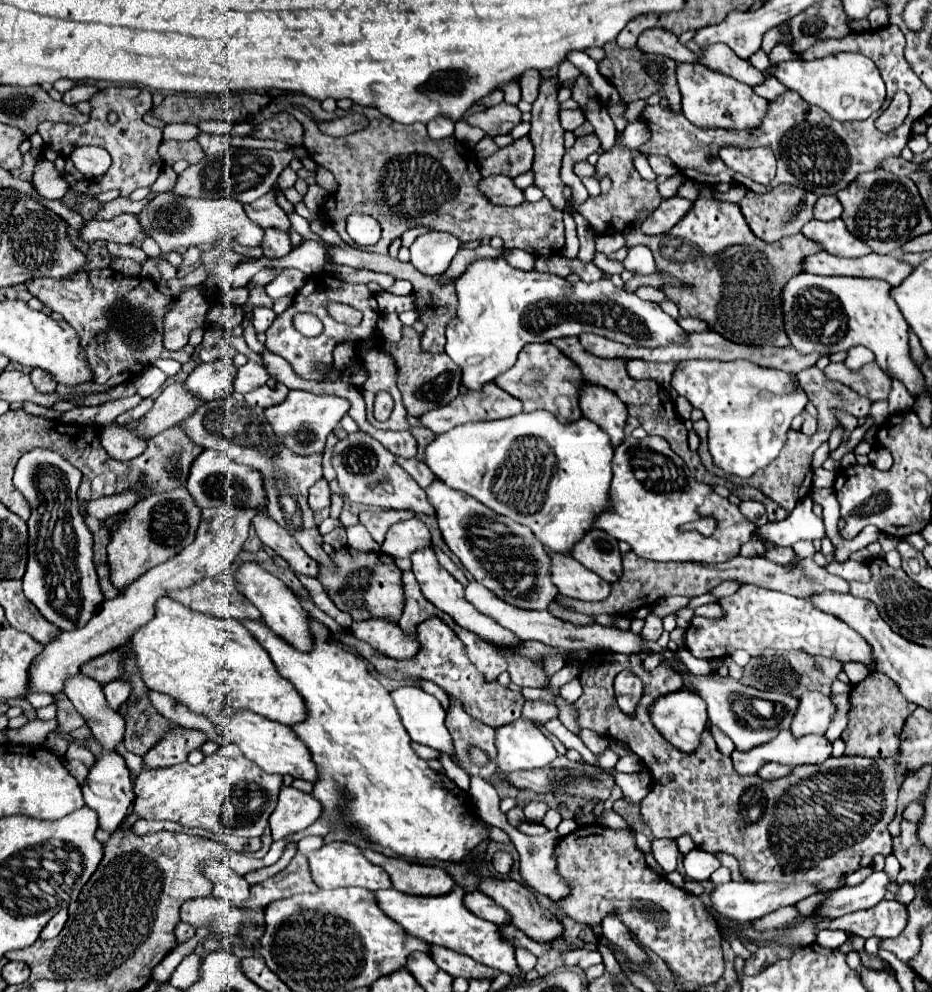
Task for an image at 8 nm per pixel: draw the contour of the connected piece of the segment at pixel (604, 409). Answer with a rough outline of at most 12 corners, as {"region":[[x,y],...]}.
{"region":[[584,384],[580,410],[610,436],[624,440],[628,412],[616,394]]}

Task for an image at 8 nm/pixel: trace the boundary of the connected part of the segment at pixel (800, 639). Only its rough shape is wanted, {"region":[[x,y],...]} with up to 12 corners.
{"region":[[742,588],[694,618],[696,658],[802,650],[862,662],[872,646],[808,600]]}

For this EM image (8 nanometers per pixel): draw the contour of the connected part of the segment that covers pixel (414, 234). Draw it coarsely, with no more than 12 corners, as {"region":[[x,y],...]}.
{"region":[[420,226],[407,230],[402,246],[410,247],[415,239],[432,229]]}

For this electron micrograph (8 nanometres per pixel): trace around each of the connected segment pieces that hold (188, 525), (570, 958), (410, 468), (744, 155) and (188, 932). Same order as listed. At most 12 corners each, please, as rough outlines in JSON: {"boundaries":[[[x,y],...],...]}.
{"boundaries":[[[186,488],[134,506],[108,544],[118,590],[194,542]],[[568,950],[562,954],[566,966],[586,970],[602,964],[598,950]],[[398,456],[396,462],[422,489],[435,479],[426,464]],[[724,146],[720,158],[760,184],[776,174],[772,148]],[[180,922],[174,930],[178,944],[194,936],[194,928]]]}

